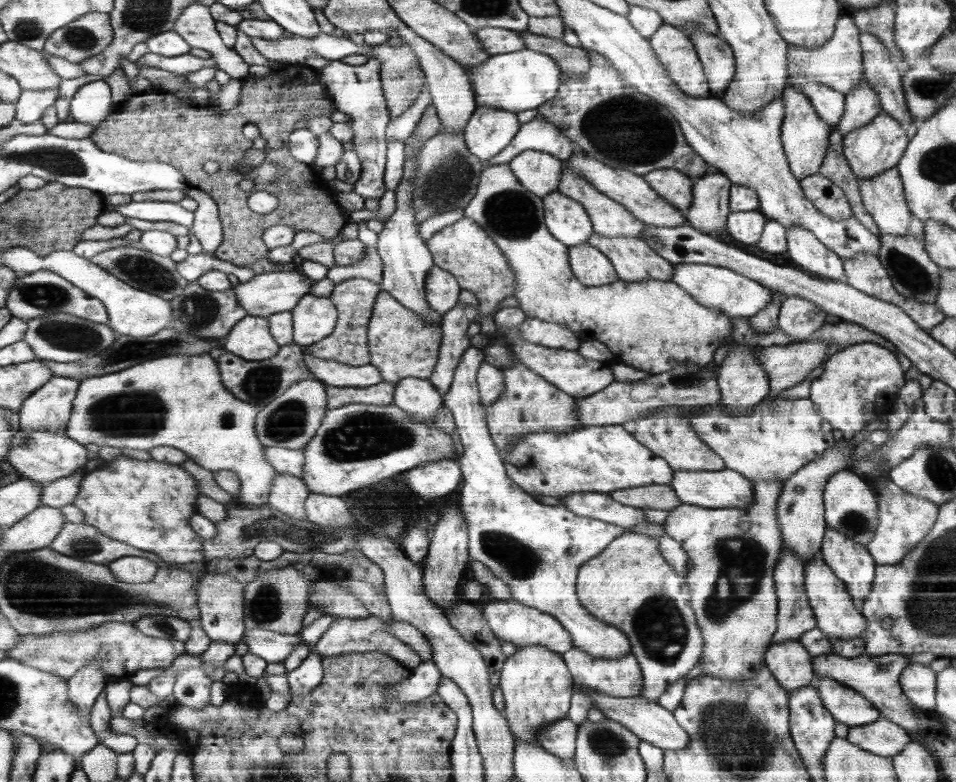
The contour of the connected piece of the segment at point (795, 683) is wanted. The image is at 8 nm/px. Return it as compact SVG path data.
M800 640L773 643L765 652L764 663L788 693L809 686L816 679L813 656Z

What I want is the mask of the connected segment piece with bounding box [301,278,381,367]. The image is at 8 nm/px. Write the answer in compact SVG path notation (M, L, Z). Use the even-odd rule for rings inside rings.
M354 278L341 284L336 284L329 300L333 302L337 312L340 314L340 318L337 320L337 327L334 328L331 336L323 339L320 343L312 344L308 348L301 348L303 352L312 353L314 356L322 357L324 360L335 360L355 367L369 363L368 324L380 290L379 282L362 278Z

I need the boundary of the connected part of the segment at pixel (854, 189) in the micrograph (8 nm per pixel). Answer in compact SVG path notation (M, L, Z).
M838 130L832 131L832 134L829 135L828 154L826 154L825 160L821 164L819 173L829 178L844 191L853 216L860 220L870 232L873 232L874 236L881 236L881 230L863 205L857 176L852 172L843 153L843 134Z

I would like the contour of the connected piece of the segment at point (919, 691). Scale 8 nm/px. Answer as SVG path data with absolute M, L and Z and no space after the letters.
M910 663L900 678L905 695L924 710L934 708L934 690L937 690L936 672L920 663Z

